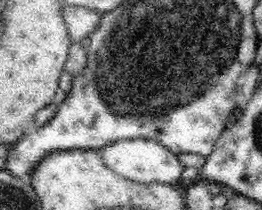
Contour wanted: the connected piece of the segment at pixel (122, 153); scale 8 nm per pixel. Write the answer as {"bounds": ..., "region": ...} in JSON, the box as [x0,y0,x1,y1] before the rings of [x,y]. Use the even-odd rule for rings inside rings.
{"bounds":[101,138,185,186],"region":[[[142,138],[122,139],[112,142],[101,151],[102,160],[106,162],[106,168],[112,169],[112,172],[118,174],[118,176],[124,177],[126,180],[132,180],[142,186],[151,184],[174,186],[178,181],[182,180],[182,173],[185,170],[176,153],[154,140]]]}

